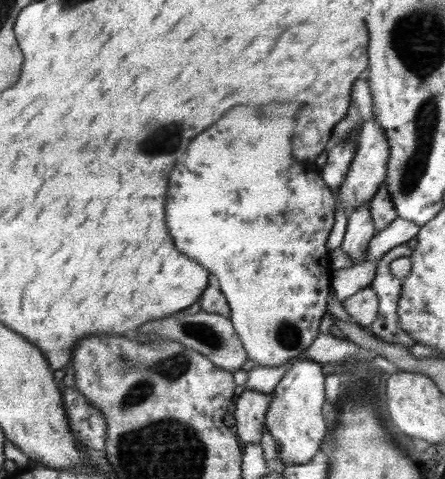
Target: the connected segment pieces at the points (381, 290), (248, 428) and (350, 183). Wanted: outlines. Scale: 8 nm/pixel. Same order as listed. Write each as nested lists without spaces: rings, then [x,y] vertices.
[[[402,243],[394,246],[378,261],[376,276],[371,282],[372,289],[378,295],[378,316],[368,326],[372,335],[384,342],[407,347],[406,350],[418,343],[414,343],[398,324],[398,299],[402,291],[402,282],[390,272],[390,262],[396,258],[409,257],[412,250],[406,243]]]
[[[246,390],[236,400],[234,410],[233,429],[240,442],[257,444],[262,437],[262,427],[265,426],[264,417],[271,400],[270,395],[264,395],[256,390]]]
[[[372,118],[363,121],[360,133],[358,133],[356,154],[348,167],[346,179],[342,181],[342,185],[338,189],[338,202],[340,202],[340,206],[344,206],[346,211],[358,208],[360,204],[369,204],[378,191],[380,183],[386,180],[386,165],[390,158],[390,148],[386,142],[386,134],[375,121]]]

